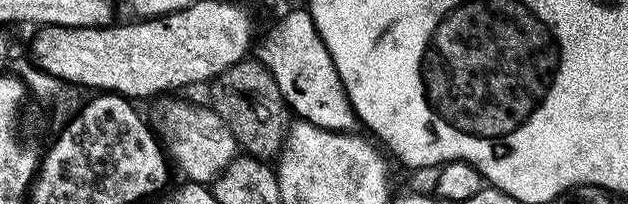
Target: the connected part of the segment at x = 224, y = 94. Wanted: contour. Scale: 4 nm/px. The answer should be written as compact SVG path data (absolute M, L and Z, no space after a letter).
M246 57L210 80L209 106L233 133L236 144L252 158L264 161L276 158L282 151L291 124L291 111L273 75L262 62Z

